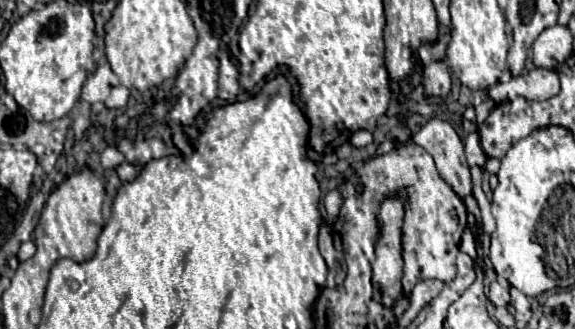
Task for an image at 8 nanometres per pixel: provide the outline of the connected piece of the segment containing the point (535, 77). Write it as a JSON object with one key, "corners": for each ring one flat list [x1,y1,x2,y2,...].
{"corners":[[532,68,530,72,512,78,506,84,496,84,488,90,488,96,496,102,512,100,514,96,524,96,526,100,548,100,550,96,558,94,558,76,554,70,546,68]]}

